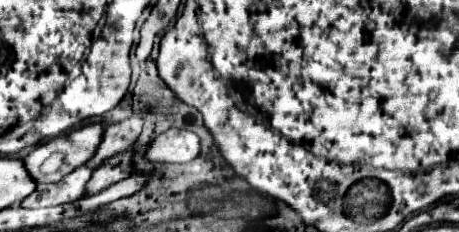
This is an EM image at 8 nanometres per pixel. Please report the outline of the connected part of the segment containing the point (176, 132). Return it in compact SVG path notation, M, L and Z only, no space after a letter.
M168 129L150 141L144 159L150 163L188 163L198 157L200 139L186 129Z

